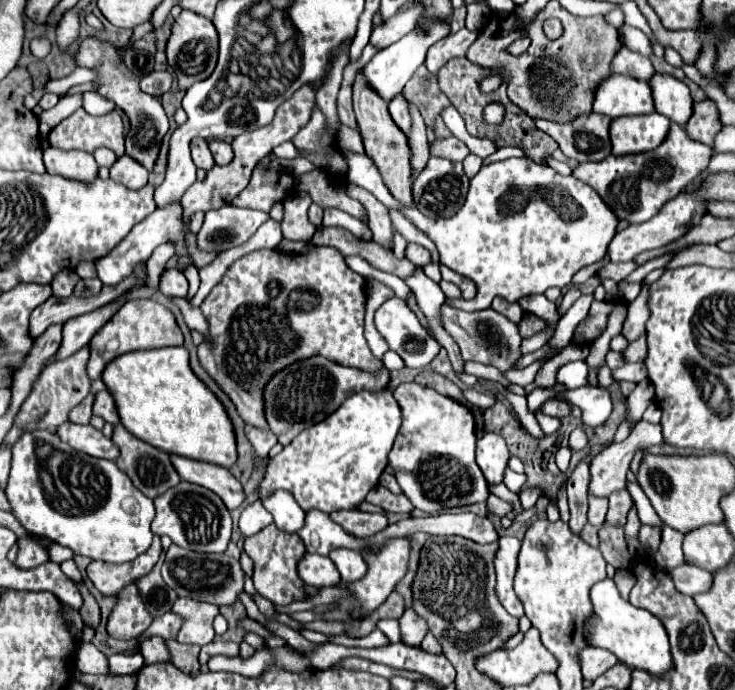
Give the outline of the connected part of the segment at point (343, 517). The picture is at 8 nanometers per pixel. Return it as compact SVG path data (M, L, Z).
M337 510L329 514L331 520L335 520L347 534L355 538L369 538L383 528L387 528L387 518L383 514L367 514L359 510Z

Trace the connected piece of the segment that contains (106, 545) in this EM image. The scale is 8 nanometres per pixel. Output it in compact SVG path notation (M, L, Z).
M31 430L23 432L13 444L11 472L5 486L5 496L11 504L11 514L19 524L35 538L49 538L55 544L71 548L75 554L87 556L91 560L121 564L133 562L143 554L153 540L151 522L155 516L153 500L137 490L127 474L123 474L115 462L99 460L89 454L73 450L69 444L59 440L57 432Z

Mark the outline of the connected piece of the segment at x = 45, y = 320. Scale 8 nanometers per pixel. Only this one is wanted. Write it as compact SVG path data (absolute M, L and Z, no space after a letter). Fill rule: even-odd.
M139 262L135 266L135 272L123 282L117 284L115 288L111 286L103 286L101 292L97 296L91 298L77 298L77 296L69 296L65 300L59 298L49 298L47 302L43 302L41 306L37 306L29 318L29 328L31 328L31 336L41 336L51 324L63 324L65 320L73 318L73 316L81 316L87 312L93 312L113 300L117 300L121 294L125 294L127 290L131 290L137 282L145 282L147 274L145 274L145 262Z

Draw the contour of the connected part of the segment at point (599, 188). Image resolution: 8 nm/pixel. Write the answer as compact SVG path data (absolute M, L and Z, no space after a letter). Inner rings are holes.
M671 122L671 132L667 132L667 140L663 140L659 148L627 156L611 154L607 156L607 160L601 162L577 164L573 168L573 176L589 184L621 220L635 224L653 218L667 200L675 198L689 182L693 182L707 168L709 160L711 148L699 144L697 140L691 140L685 128L679 128L679 124Z

